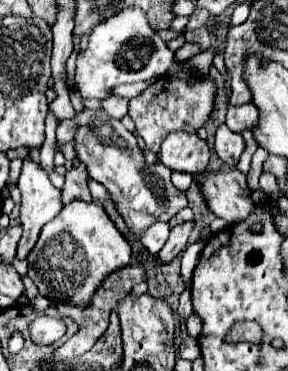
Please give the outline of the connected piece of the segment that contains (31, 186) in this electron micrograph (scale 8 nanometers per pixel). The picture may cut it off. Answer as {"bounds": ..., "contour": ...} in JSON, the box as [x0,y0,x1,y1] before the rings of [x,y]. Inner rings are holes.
{"bounds":[18,156,62,260],"contour":[[[30,156],[24,158],[22,172],[18,178],[18,190],[22,192],[20,222],[24,234],[18,242],[18,258],[22,260],[34,248],[42,226],[62,210],[62,202],[60,190],[52,186],[46,170]]]}

